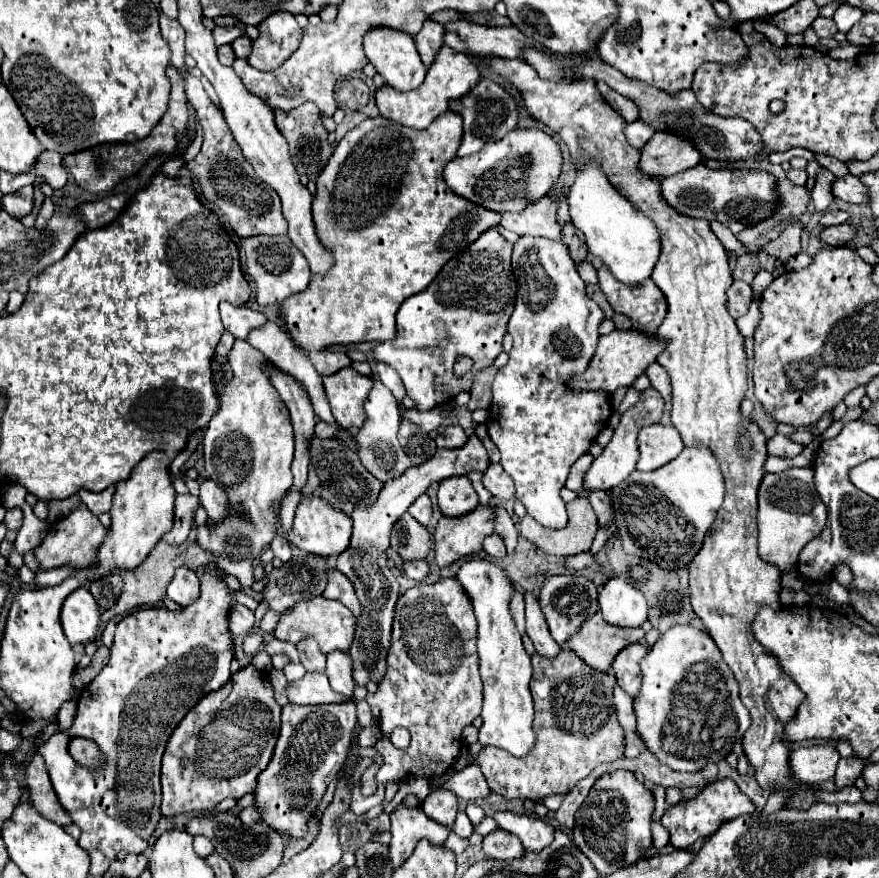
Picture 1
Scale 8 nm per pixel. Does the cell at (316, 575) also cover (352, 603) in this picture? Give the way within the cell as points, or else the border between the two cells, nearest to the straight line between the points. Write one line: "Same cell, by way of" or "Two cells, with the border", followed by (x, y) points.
Two cells, with the border (322, 595), (324, 589), (327, 587), (327, 572), (330, 571), (331, 565)

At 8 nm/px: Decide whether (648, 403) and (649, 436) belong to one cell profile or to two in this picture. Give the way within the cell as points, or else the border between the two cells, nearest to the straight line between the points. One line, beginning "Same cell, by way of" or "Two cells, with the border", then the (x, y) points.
Two cells, with the border (636, 470), (636, 463), (639, 459), (638, 433), (640, 432), (640, 429), (643, 429), (644, 427), (656, 423), (660, 423)

